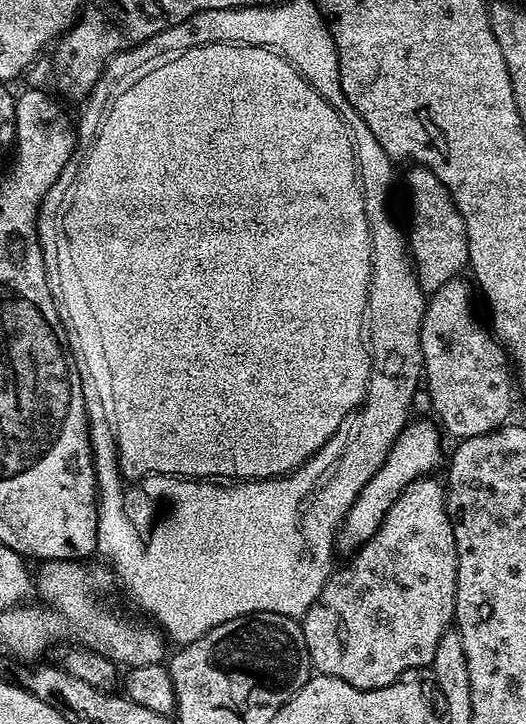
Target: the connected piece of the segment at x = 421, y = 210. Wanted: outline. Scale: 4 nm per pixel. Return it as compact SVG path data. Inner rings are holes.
M415 165L406 178L410 184L412 222L408 233L409 251L416 271L419 288L425 294L439 290L467 269L469 260L468 236L462 216L455 211L452 195L444 189L440 179L428 168Z

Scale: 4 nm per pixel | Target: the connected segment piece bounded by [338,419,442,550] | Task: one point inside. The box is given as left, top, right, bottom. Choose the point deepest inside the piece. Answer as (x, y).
(416, 450)

